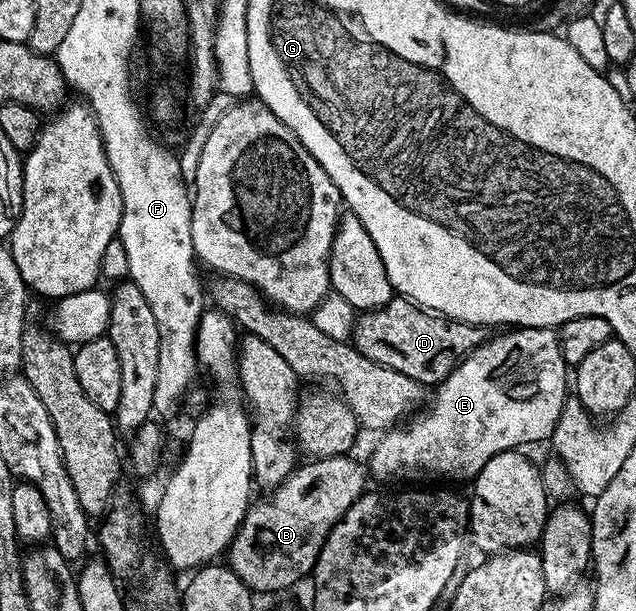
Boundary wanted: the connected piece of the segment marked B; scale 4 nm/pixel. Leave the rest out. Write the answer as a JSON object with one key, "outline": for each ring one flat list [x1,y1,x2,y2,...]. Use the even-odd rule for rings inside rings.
{"outline":[[345,455,307,460,307,465,299,464,277,489,263,496,266,497,263,501,255,500,247,509,242,526,230,544,228,565,255,594,278,593,281,589,290,589,301,577,309,578,313,574,320,547,324,547,324,539,328,539,332,527,346,514,348,507,352,507,352,503,356,503,358,497,367,492,367,466,352,458]]}

